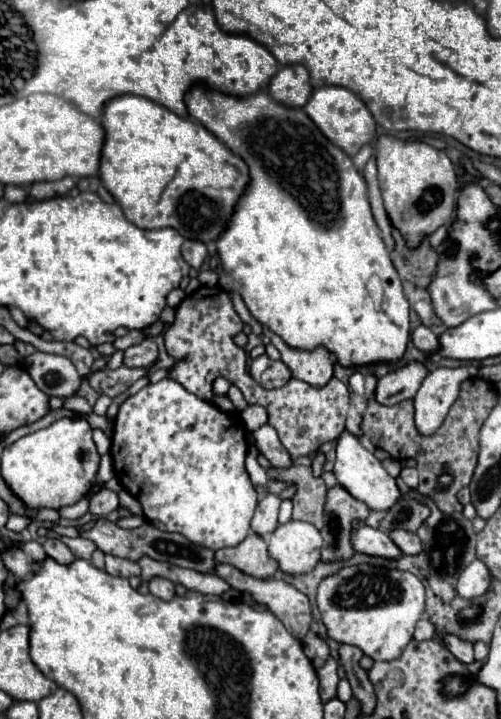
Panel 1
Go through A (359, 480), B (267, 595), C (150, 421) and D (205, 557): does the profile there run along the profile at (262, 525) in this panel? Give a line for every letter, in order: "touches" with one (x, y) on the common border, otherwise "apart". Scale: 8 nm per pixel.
A: apart
B: apart
C: touches (255, 509)
D: apart

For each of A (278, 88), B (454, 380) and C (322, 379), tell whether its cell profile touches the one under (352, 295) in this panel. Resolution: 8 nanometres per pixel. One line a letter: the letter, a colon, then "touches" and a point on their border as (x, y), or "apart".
A: touches (281, 103)
B: apart
C: touches (302, 349)

